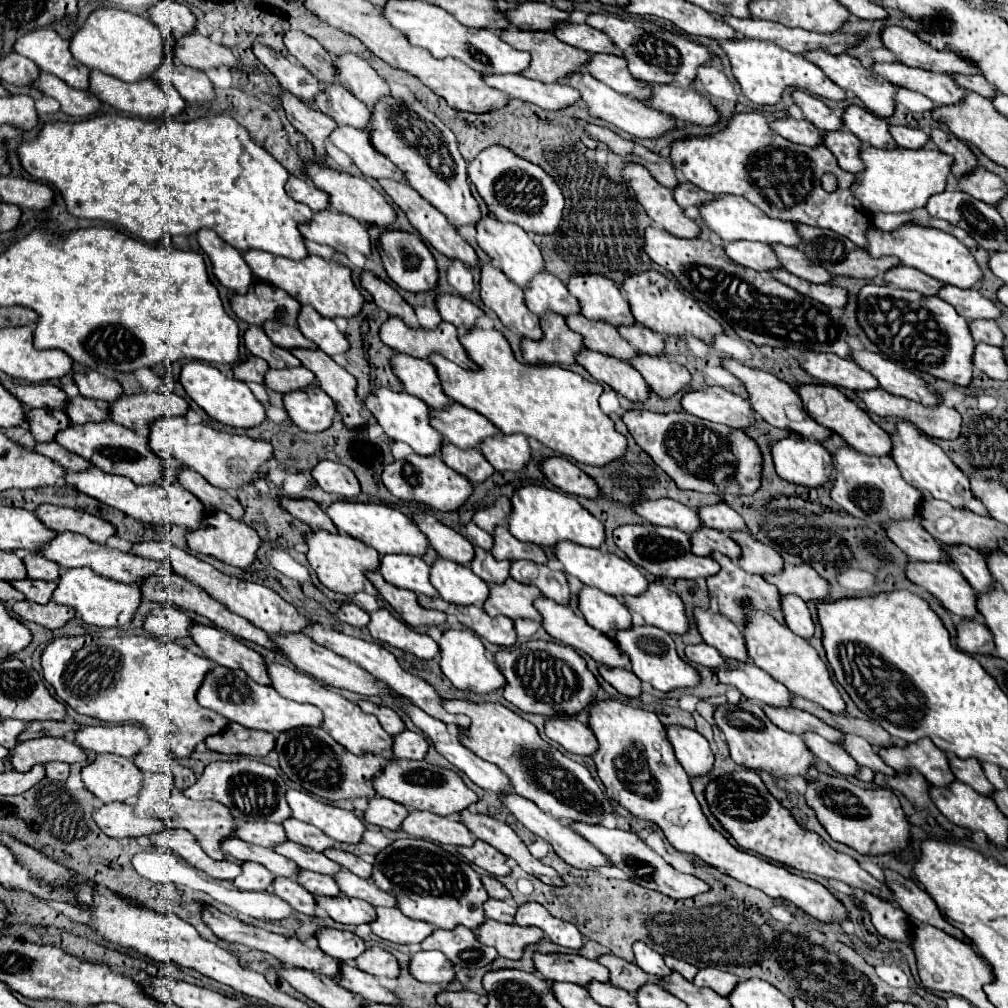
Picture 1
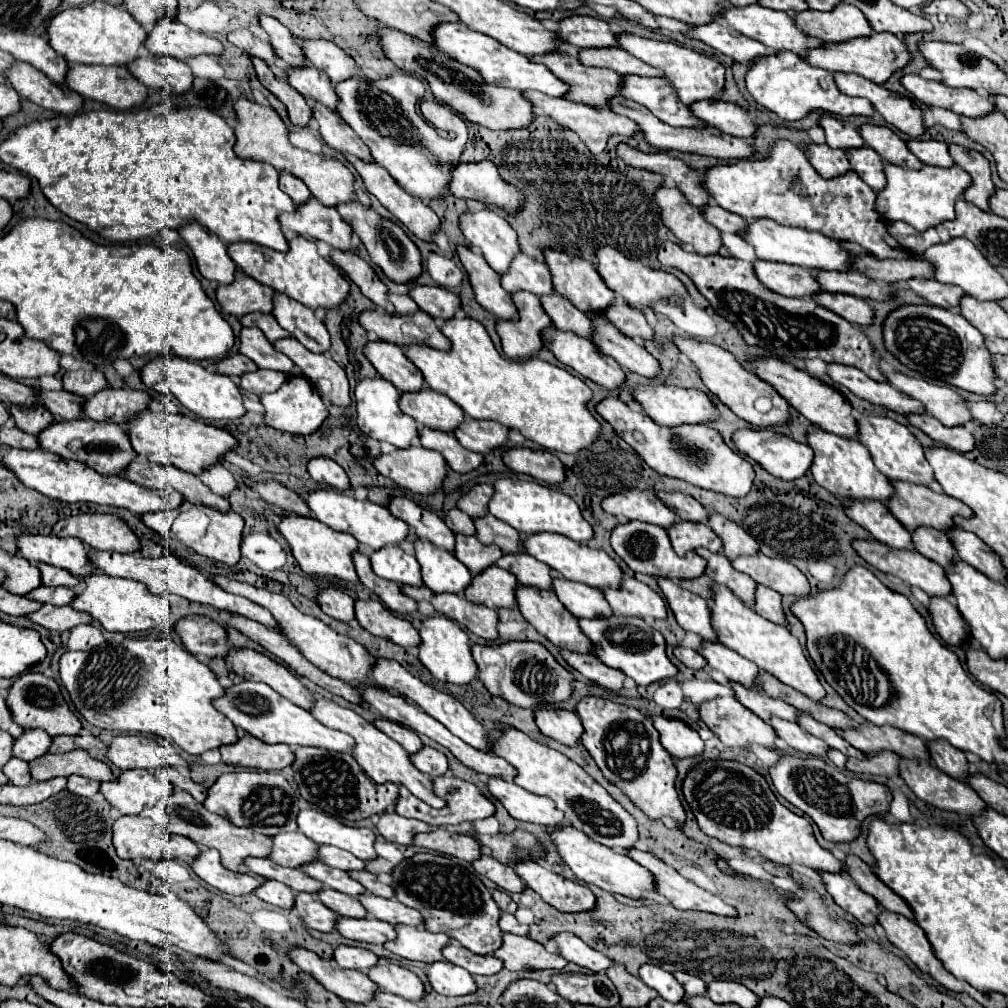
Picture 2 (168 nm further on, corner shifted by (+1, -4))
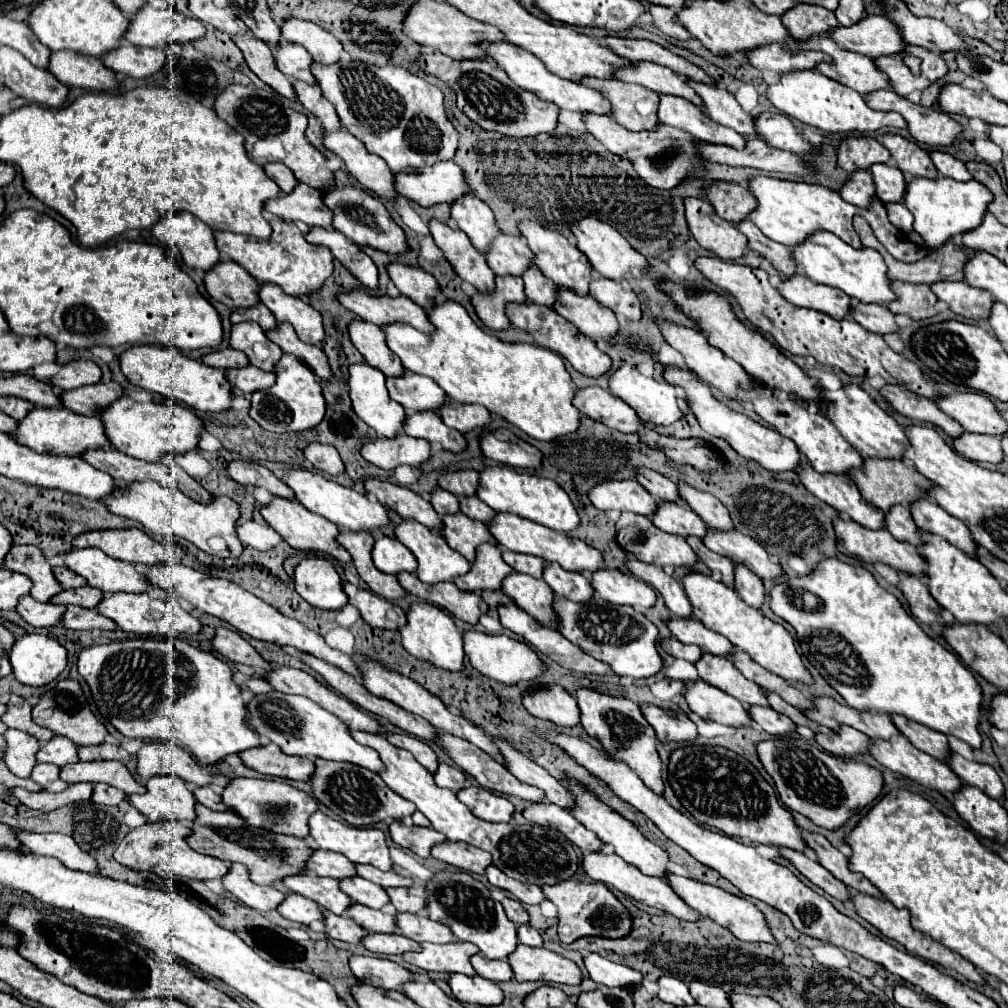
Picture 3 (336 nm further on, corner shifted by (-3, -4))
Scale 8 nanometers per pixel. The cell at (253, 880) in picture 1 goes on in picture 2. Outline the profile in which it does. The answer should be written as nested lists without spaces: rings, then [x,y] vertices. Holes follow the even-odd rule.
[[[262,880],[260,888],[256,888],[254,894],[260,900],[274,904],[274,906],[280,906],[280,908],[292,908],[294,906],[294,892],[286,884],[280,884],[276,880]]]

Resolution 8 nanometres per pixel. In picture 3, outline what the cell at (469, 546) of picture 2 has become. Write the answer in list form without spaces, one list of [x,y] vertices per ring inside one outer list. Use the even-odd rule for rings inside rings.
[[[464,514],[442,516],[442,524],[444,524],[444,528],[442,528],[444,540],[470,562],[474,562],[476,546],[480,546],[484,542],[496,544],[496,540],[488,534],[484,524],[480,524],[478,520],[472,520]]]

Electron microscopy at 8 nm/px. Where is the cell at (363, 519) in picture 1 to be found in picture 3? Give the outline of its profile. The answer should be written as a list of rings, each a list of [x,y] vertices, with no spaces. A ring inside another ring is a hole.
[[[292,468],[282,476],[282,482],[286,482],[292,490],[296,500],[308,508],[310,512],[316,512],[324,518],[328,518],[330,522],[334,522],[340,528],[350,528],[350,530],[376,530],[380,526],[388,524],[388,514],[386,508],[380,506],[380,502],[366,498],[364,494],[358,494],[352,488],[340,486],[334,480],[328,480],[322,474],[316,472],[308,472],[304,468]]]

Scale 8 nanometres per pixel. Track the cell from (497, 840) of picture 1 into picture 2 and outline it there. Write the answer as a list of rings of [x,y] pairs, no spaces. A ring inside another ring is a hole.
[[[520,860],[520,864],[512,864],[514,872],[542,896],[544,902],[552,904],[562,912],[580,912],[594,908],[594,894],[574,880],[566,880],[556,872],[546,870],[538,862]]]

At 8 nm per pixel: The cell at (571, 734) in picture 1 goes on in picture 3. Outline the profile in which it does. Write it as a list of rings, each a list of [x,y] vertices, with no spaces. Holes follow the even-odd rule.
[[[548,684],[534,692],[526,692],[522,704],[532,716],[550,720],[560,728],[574,728],[580,724],[578,704],[560,684]]]

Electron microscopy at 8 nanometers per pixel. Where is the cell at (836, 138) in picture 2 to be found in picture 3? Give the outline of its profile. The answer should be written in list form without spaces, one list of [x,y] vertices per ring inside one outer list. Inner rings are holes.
[[[848,138],[838,152],[838,164],[846,172],[868,170],[872,164],[888,164],[890,152],[874,138]]]

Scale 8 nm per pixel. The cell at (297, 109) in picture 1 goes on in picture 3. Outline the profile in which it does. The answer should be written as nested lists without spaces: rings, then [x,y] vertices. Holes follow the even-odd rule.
[[[250,32],[246,34],[240,34],[240,36],[232,36],[234,44],[242,50],[244,54],[244,60],[246,64],[250,66],[250,70],[262,80],[266,82],[270,88],[274,88],[278,94],[282,94],[284,98],[290,98],[290,100],[296,100],[296,94],[294,94],[294,88],[292,88],[292,82],[288,76],[284,76],[278,68],[276,68],[276,62],[272,58],[272,50],[256,40],[256,36],[252,36]]]

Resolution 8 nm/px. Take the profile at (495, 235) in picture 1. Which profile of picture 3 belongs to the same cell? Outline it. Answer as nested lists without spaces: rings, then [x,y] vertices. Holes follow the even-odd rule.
[[[472,192],[460,196],[450,204],[450,218],[480,252],[486,252],[492,238],[498,234],[492,210]]]

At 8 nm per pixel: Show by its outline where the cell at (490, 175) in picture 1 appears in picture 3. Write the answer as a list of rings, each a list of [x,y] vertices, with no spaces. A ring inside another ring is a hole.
[[[452,160],[416,172],[396,172],[394,190],[420,206],[434,206],[440,202],[450,204],[456,196],[470,192],[462,170]]]

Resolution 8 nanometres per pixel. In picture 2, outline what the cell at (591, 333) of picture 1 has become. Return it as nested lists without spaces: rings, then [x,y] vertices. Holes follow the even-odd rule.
[[[560,294],[542,296],[540,302],[542,302],[546,314],[552,318],[552,322],[554,322],[556,328],[592,340],[594,328],[592,328],[592,320],[590,320],[590,316],[588,316],[586,312],[578,310],[576,306],[572,306],[572,304],[570,304],[566,298],[562,298]]]

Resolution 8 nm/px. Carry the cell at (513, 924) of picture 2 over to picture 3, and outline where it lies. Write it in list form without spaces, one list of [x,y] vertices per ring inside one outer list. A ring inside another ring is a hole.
[[[528,924],[518,928],[518,940],[520,940],[522,944],[526,944],[526,946],[532,946],[532,948],[542,946],[542,936],[540,936],[532,926],[528,926]]]

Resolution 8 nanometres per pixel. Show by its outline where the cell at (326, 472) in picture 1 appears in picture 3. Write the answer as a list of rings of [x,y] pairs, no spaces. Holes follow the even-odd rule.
[[[312,442],[312,444],[308,444],[308,446],[304,448],[304,456],[306,456],[306,460],[308,460],[314,468],[318,468],[318,470],[330,474],[330,476],[336,476],[336,474],[344,472],[344,464],[342,464],[342,460],[340,460],[340,454],[338,454],[338,450],[336,450],[334,446],[330,446],[330,444]]]

